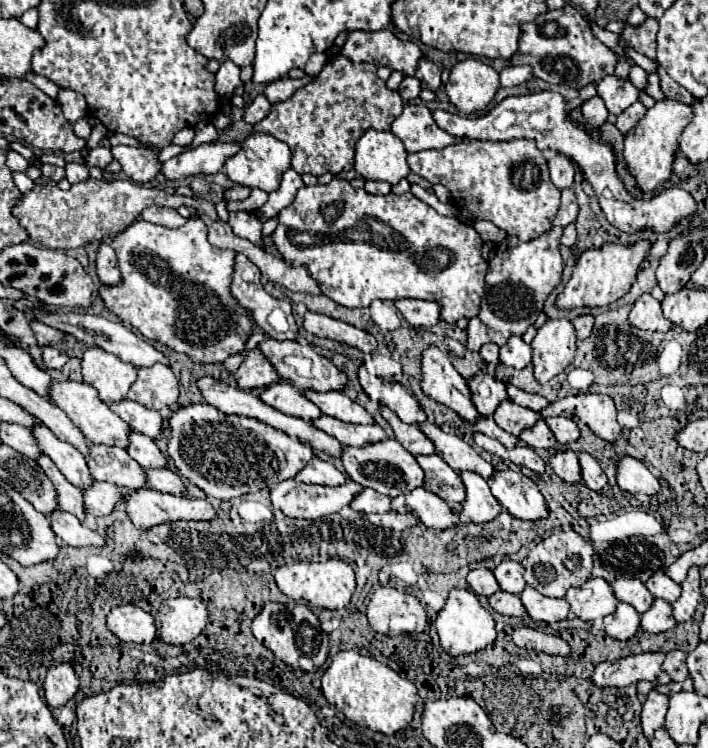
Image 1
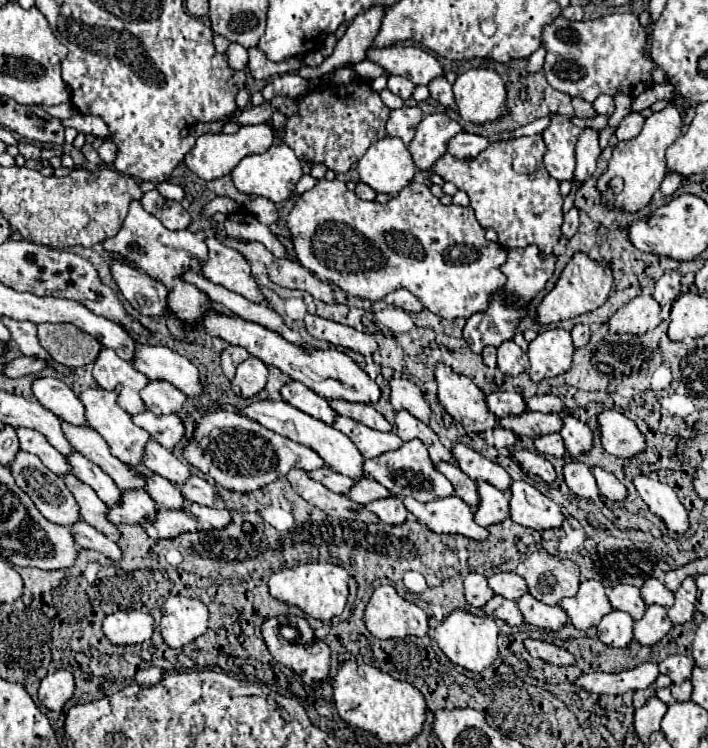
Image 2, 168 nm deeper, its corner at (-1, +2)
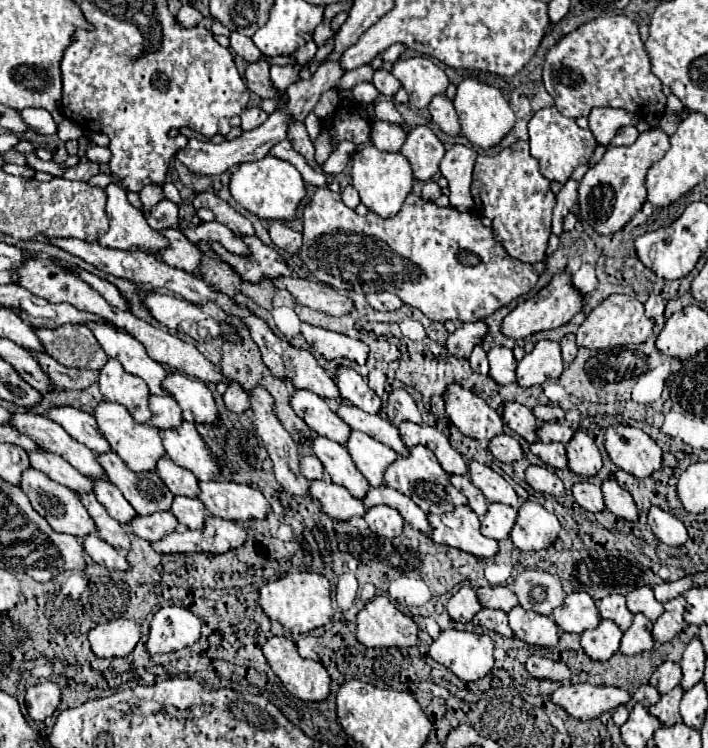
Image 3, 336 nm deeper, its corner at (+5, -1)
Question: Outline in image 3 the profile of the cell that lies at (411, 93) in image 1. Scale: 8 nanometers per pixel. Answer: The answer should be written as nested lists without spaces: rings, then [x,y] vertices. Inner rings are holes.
[[[376,69],[374,77],[372,77],[372,83],[386,97],[392,97],[402,87],[400,81],[390,71],[386,71],[386,69]]]

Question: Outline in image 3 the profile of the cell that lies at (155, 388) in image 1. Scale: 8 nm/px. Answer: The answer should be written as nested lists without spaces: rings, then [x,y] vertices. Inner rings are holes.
[[[150,395],[150,411],[152,411],[150,423],[156,429],[176,429],[182,423],[182,409],[170,395],[166,397]]]

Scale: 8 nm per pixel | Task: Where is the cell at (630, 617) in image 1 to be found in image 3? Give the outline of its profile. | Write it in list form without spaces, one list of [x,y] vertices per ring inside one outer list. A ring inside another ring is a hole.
[[[602,619],[596,629],[582,633],[580,647],[590,659],[606,661],[618,651],[620,639],[622,639],[622,631],[618,629],[618,625],[610,623],[608,619]]]

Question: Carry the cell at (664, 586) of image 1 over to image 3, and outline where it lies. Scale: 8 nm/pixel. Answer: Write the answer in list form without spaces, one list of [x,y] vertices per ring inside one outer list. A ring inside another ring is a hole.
[[[638,587],[632,593],[628,593],[626,595],[626,605],[628,605],[628,609],[632,613],[642,613],[650,621],[656,621],[662,615],[662,611],[664,611],[662,603],[658,603],[654,599],[654,593],[652,593],[650,587]]]

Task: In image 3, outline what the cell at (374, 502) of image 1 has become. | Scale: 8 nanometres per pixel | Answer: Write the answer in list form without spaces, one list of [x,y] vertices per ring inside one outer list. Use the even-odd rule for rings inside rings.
[[[378,505],[378,507],[370,507],[364,515],[368,527],[372,533],[380,535],[380,537],[396,537],[402,533],[402,525],[404,525],[404,519],[402,515],[392,509],[392,507],[386,507],[386,505]]]

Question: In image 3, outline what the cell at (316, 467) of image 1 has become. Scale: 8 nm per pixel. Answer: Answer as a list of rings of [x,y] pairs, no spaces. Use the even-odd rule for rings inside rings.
[[[330,479],[312,481],[308,493],[314,501],[320,503],[322,513],[326,513],[334,521],[348,521],[352,517],[362,517],[366,513],[362,501],[354,499],[344,487],[338,487]]]

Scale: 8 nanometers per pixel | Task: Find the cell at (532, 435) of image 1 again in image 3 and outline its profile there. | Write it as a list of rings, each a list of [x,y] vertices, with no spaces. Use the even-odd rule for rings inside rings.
[[[534,443],[530,445],[530,451],[548,467],[552,469],[568,469],[568,457],[562,443]]]

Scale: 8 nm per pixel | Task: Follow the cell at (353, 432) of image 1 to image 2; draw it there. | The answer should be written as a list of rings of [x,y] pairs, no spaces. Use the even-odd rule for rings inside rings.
[[[336,416],[332,426],[336,430],[344,432],[356,444],[356,448],[362,452],[364,458],[380,456],[392,448],[400,448],[400,444],[402,444],[402,440],[396,436],[396,432],[378,432],[378,430],[372,430],[346,416]]]

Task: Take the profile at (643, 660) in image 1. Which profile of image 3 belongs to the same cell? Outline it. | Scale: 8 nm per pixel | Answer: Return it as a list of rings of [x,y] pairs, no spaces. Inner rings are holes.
[[[564,683],[550,695],[552,703],[562,707],[570,717],[580,721],[598,719],[602,713],[616,709],[618,705],[626,705],[630,701],[630,693],[618,687],[596,687],[590,683]]]

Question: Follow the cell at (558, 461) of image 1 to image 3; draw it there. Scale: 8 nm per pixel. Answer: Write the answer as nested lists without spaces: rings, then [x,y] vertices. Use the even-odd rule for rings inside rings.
[[[582,481],[582,483],[576,483],[572,487],[572,495],[576,499],[576,503],[590,511],[590,513],[598,513],[602,511],[606,505],[604,505],[604,495],[602,495],[602,489],[596,487],[594,483],[590,481]]]

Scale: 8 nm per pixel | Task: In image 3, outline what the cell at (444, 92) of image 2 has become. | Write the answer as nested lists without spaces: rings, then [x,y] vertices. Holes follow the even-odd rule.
[[[436,95],[430,103],[430,115],[432,121],[446,133],[446,135],[458,135],[460,133],[460,123],[458,123],[458,115],[454,111],[452,101],[446,99],[446,95]]]

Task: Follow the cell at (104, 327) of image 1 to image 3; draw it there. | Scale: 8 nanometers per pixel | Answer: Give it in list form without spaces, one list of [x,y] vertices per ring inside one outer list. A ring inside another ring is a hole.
[[[170,371],[162,385],[172,393],[172,397],[182,407],[182,417],[186,421],[206,425],[214,425],[218,421],[220,413],[216,409],[214,397],[202,381],[182,375],[178,371]]]

